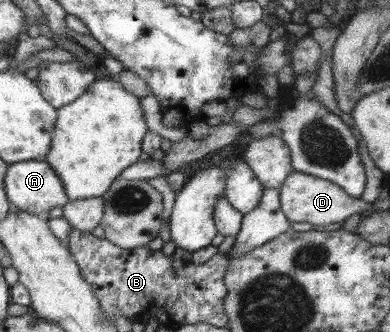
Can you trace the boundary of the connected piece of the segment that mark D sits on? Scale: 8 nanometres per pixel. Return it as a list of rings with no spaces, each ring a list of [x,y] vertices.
[[[295,170],[291,172],[288,179],[284,180],[283,186],[279,187],[279,199],[281,209],[292,222],[308,222],[313,226],[344,222],[352,214],[364,214],[370,208],[370,203],[353,197],[340,188],[340,185]]]

